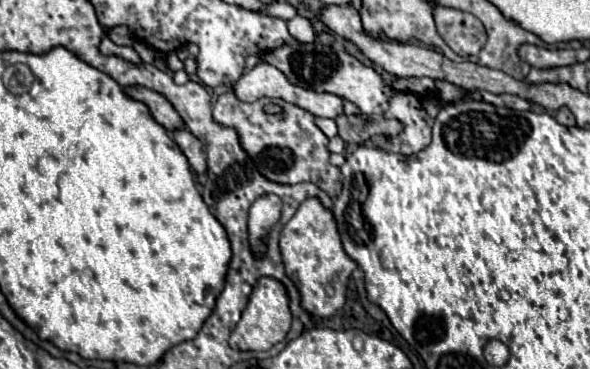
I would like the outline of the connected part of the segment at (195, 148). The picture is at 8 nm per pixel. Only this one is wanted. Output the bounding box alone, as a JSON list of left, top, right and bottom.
[171,127,207,173]

